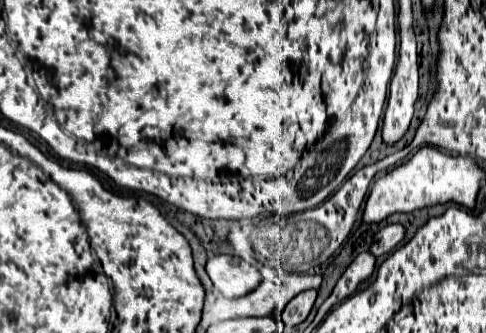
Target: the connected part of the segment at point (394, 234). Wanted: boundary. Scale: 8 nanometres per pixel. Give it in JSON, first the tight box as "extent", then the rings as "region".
{"extent":[371,223,405,257],"region":[[[395,223],[395,225],[385,225],[377,235],[375,235],[375,241],[371,245],[371,253],[375,257],[381,257],[389,251],[393,251],[405,237],[405,227],[401,223]]]}

